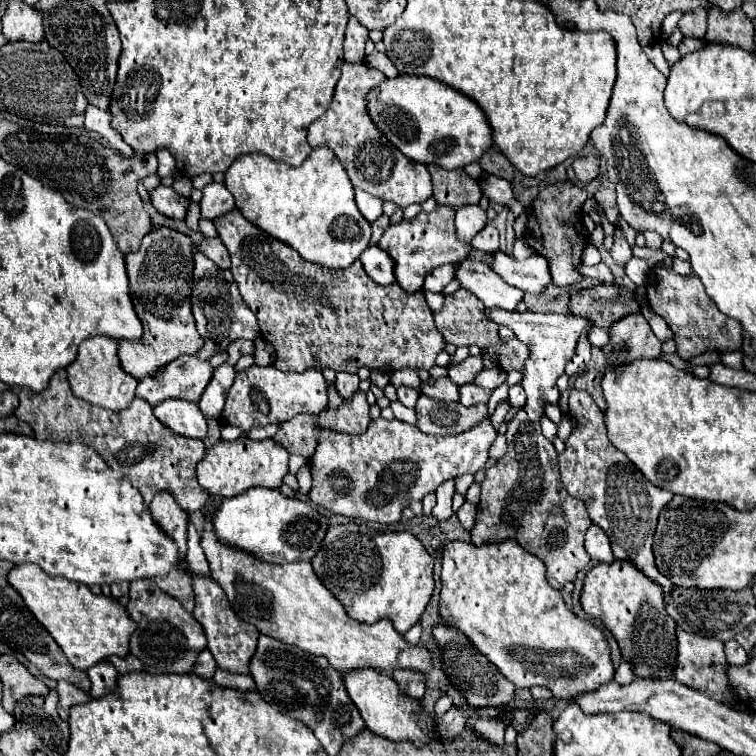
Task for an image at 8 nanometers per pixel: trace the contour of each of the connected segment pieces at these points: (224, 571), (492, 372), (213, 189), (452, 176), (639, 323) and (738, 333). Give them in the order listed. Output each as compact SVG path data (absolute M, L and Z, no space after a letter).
M211 503L203 513L205 525L201 547L207 555L213 579L223 587L233 611L243 621L255 625L255 629L263 635L295 645L307 653L327 657L329 665L341 673L373 667L385 673L393 673L395 669L411 669L425 675L433 669L431 651L421 643L407 643L405 637L395 631L391 621L381 619L367 625L351 619L343 603L335 601L335 595L319 581L309 561L275 565L259 561L259 557L219 541L213 525L219 507L221 503Z
M495 367L495 369L483 369L481 373L477 373L477 377L475 377L473 383L493 391L495 387L499 387L505 381L507 381L507 373L503 373L503 369L499 369L499 367Z
M209 183L203 189L203 199L201 199L201 215L205 219L215 219L225 215L227 211L231 211L235 207L235 199L233 195L227 191L227 187L223 183Z
M429 165L429 173L431 173L433 197L437 199L437 205L451 203L459 207L467 203L479 203L481 199L479 181L469 177L463 169L445 171L437 165Z
M641 313L625 315L609 329L609 353L605 355L607 363L623 365L639 357L659 357L661 355L661 341L651 331L647 319Z
M655 267L651 269L645 291L653 311L661 315L673 329L677 353L683 359L701 355L705 351L741 351L743 327L739 325L739 321L731 321L719 311L711 297L707 297L707 291L703 289L695 273L685 277L667 267Z

